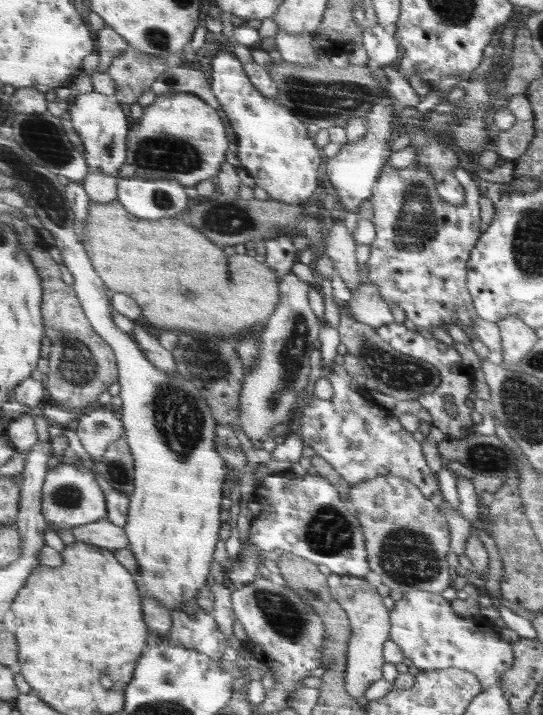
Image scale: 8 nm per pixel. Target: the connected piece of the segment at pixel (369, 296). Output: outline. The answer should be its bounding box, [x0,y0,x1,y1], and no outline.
[342,282,394,330]

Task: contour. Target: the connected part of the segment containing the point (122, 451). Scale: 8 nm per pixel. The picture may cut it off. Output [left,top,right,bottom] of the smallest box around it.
[96,436,135,495]

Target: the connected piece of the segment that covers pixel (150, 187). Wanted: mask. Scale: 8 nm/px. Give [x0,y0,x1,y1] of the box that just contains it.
[117,177,188,219]

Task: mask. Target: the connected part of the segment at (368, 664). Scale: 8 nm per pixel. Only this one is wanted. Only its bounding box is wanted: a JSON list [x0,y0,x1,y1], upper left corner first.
[327,573,388,698]

